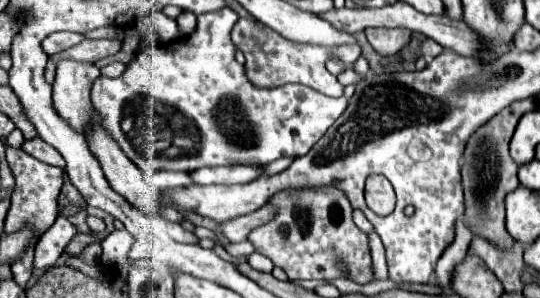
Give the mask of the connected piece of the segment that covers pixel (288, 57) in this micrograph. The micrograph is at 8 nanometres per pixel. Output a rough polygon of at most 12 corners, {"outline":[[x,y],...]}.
{"outline":[[238,19],[232,43],[258,87],[308,85],[328,97],[344,87],[324,63],[346,66],[358,45],[298,45],[276,31]]}

